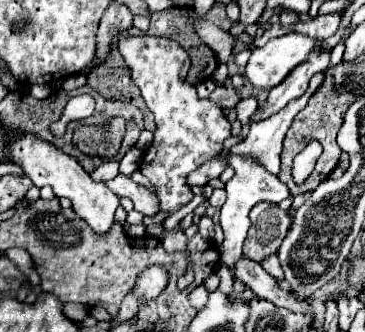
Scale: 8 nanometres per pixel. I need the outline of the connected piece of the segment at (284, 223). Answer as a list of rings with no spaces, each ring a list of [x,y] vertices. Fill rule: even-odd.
[[[258,203],[250,211],[252,227],[244,241],[244,257],[262,263],[270,255],[278,253],[282,239],[290,229],[290,217],[274,203]]]

